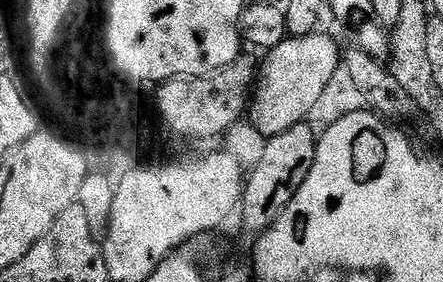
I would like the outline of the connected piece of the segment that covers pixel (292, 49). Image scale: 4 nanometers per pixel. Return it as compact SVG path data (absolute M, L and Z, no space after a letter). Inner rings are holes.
M316 31L311 35L286 37L267 52L267 61L261 62L248 106L248 121L265 139L277 136L294 125L305 122L313 114L326 86L342 64L342 50L340 51L337 43L330 36L320 34L321 32Z

